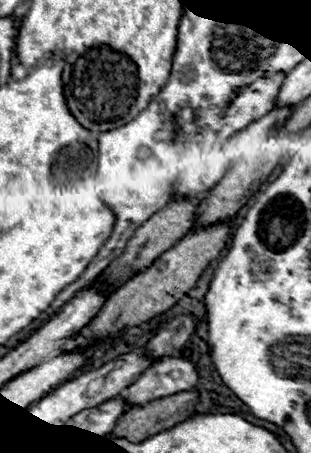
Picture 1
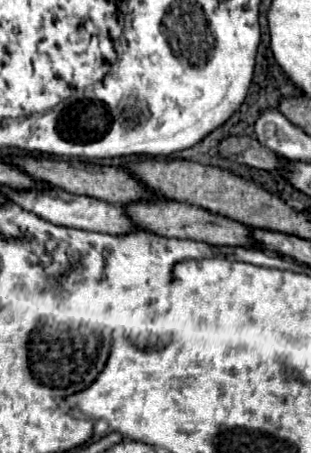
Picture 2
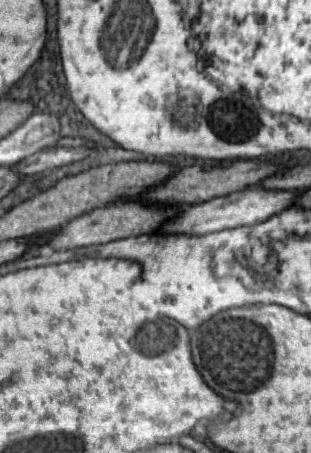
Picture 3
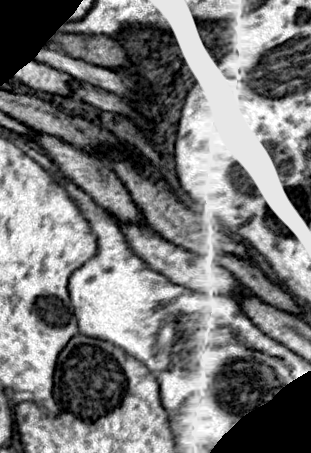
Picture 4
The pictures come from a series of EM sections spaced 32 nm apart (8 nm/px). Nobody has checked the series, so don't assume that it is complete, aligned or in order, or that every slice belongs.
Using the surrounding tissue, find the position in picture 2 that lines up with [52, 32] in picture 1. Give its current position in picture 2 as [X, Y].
[45, 421]

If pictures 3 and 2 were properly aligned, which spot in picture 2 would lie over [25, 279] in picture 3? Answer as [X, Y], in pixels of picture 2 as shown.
[292, 281]

